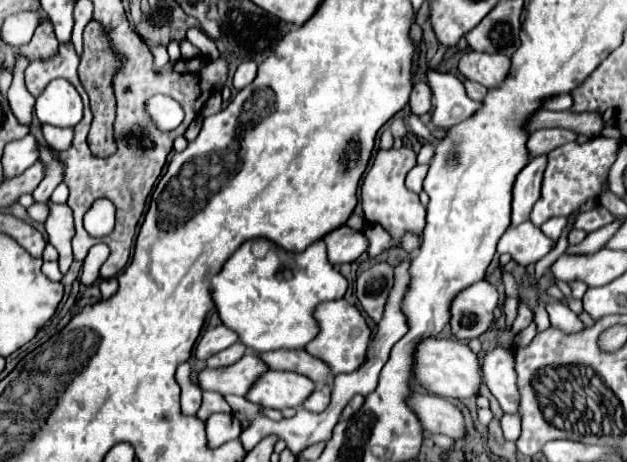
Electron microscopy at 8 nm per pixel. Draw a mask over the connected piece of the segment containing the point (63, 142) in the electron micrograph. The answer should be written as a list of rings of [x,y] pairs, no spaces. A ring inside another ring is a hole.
[[[45,124],[43,126],[43,136],[45,136],[45,142],[51,148],[65,152],[71,146],[71,140],[73,140],[73,128],[55,128],[55,126]]]

